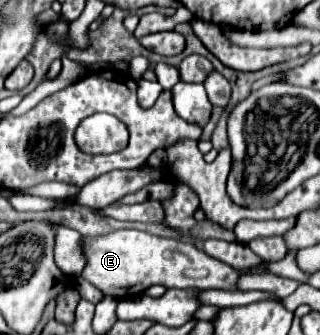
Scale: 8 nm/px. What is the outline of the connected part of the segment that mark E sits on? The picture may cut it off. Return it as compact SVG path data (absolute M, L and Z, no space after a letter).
M117 230L105 236L83 236L81 250L87 258L81 276L95 288L99 288L103 294L109 294L113 298L133 296L155 284L185 290L235 290L235 280L239 276L237 270L221 264L219 260L211 260L211 256L207 256L193 244L151 236L139 230Z

